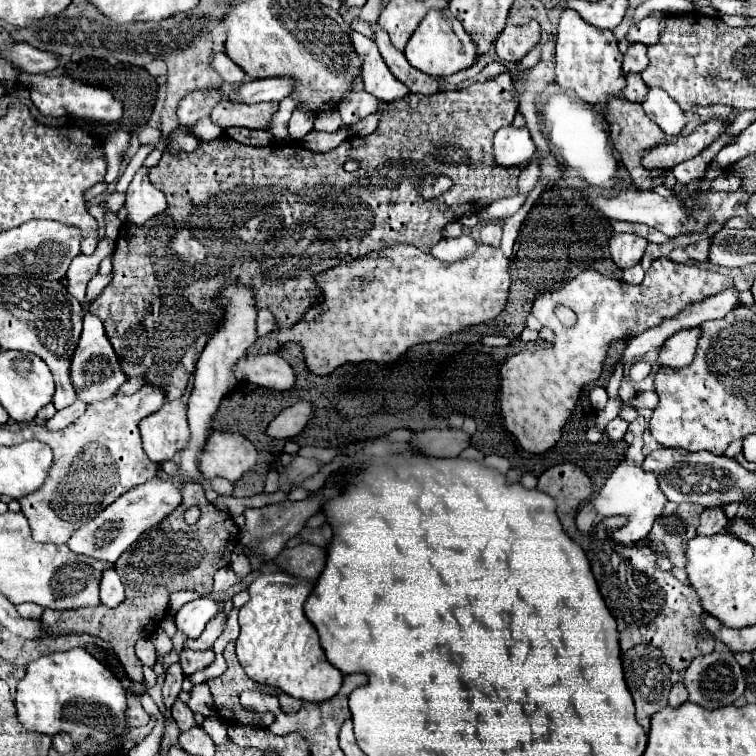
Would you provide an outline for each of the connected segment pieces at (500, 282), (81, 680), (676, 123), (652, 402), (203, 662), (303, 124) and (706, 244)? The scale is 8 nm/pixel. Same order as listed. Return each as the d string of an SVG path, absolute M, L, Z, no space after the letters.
M482 243L476 247L476 251L456 263L438 261L430 253L424 253L416 247L396 245L376 253L374 257L360 257L346 265L334 267L332 271L324 271L324 275L318 275L316 281L322 287L324 301L310 307L296 325L280 329L278 333L280 343L296 341L302 347L304 361L314 375L330 375L344 363L390 363L412 345L440 341L442 337L458 333L466 327L486 323L502 313L510 293L508 257L500 247Z
M82 647L64 653L48 653L32 661L16 693L18 719L24 727L52 737L68 733L74 743L84 743L88 737L96 743L104 743L104 735L124 735L126 707L128 701L122 683Z
M648 89L642 109L668 137L680 135L686 125L684 111L680 109L680 105L660 89Z
M640 391L636 397L634 397L634 407L636 409L642 409L642 407L650 407L654 409L658 405L658 395L654 391Z
M184 649L180 653L180 665L184 669L184 675L192 675L196 671L202 671L206 669L212 661L214 661L214 651L212 649L206 649L206 651L192 651L192 649Z
M294 111L288 125L290 137L296 141L302 141L304 135L312 131L312 125L314 125L314 115L300 115L300 111Z
M711 238L702 239L696 241L696 243L692 243L692 245L688 245L688 247L686 247L686 253L688 253L692 259L696 259L696 261L700 261L700 263L706 263L709 258L710 245Z

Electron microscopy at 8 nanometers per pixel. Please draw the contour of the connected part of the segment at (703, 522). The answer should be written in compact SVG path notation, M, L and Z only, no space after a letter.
M720 507L714 509L704 509L702 517L700 517L700 527L698 533L700 535L714 535L714 533L722 533L726 529L726 515Z

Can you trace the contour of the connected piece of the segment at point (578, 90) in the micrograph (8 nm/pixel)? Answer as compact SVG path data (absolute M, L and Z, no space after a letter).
M564 9L556 41L556 83L562 89L570 89L578 99L590 105L604 107L612 97L620 97L626 79L622 73L622 53L618 51L612 31L600 31L584 23L576 11Z

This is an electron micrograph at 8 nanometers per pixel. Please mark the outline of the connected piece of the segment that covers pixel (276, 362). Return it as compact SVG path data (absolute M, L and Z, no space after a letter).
M248 353L234 365L234 377L270 389L290 389L294 385L294 369L276 353Z

